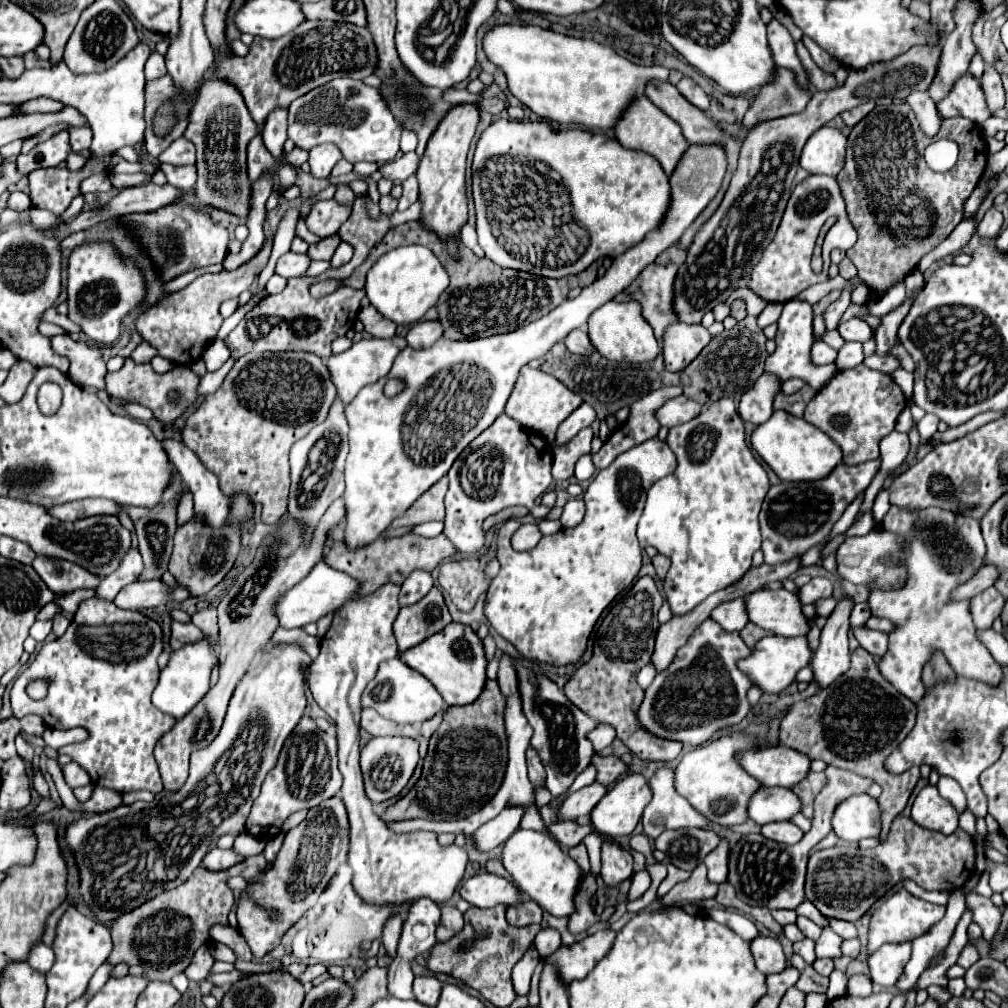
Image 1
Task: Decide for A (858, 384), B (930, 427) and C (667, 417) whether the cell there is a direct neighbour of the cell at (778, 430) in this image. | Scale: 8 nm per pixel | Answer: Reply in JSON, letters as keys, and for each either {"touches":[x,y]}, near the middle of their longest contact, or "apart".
{"A":{"touches":[826,435]},"B":"apart","C":"apart"}

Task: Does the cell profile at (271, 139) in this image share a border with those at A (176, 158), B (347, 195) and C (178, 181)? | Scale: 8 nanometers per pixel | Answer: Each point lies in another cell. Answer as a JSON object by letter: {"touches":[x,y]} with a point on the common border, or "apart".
{"A":"apart","B":"apart","C":"apart"}

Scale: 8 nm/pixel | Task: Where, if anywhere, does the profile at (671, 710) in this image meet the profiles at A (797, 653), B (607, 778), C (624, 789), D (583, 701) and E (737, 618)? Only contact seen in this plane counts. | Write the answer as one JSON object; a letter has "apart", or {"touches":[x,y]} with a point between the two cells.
{"A":{"touches":[742,671]},"B":"apart","C":"apart","D":{"touches":[650,731]},"E":{"touches":[723,627]}}

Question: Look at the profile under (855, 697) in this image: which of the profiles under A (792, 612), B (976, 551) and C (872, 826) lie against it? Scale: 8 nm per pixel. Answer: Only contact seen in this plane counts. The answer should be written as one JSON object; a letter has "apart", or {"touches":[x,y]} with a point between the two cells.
{"A":"apart","B":{"touches":[894,686]},"C":{"touches":[881,818]}}

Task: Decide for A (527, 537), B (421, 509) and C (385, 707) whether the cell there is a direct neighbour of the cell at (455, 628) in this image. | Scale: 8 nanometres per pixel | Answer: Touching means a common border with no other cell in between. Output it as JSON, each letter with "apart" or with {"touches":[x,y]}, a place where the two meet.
{"A":"apart","B":"apart","C":{"touches":[424,677]}}

